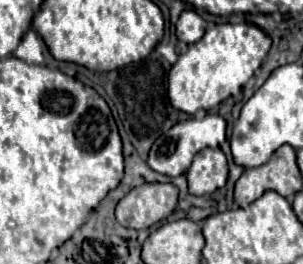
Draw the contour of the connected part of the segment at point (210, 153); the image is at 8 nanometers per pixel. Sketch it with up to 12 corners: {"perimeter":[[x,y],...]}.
{"perimeter":[[220,148],[194,156],[186,172],[190,194],[204,196],[226,184]]}

